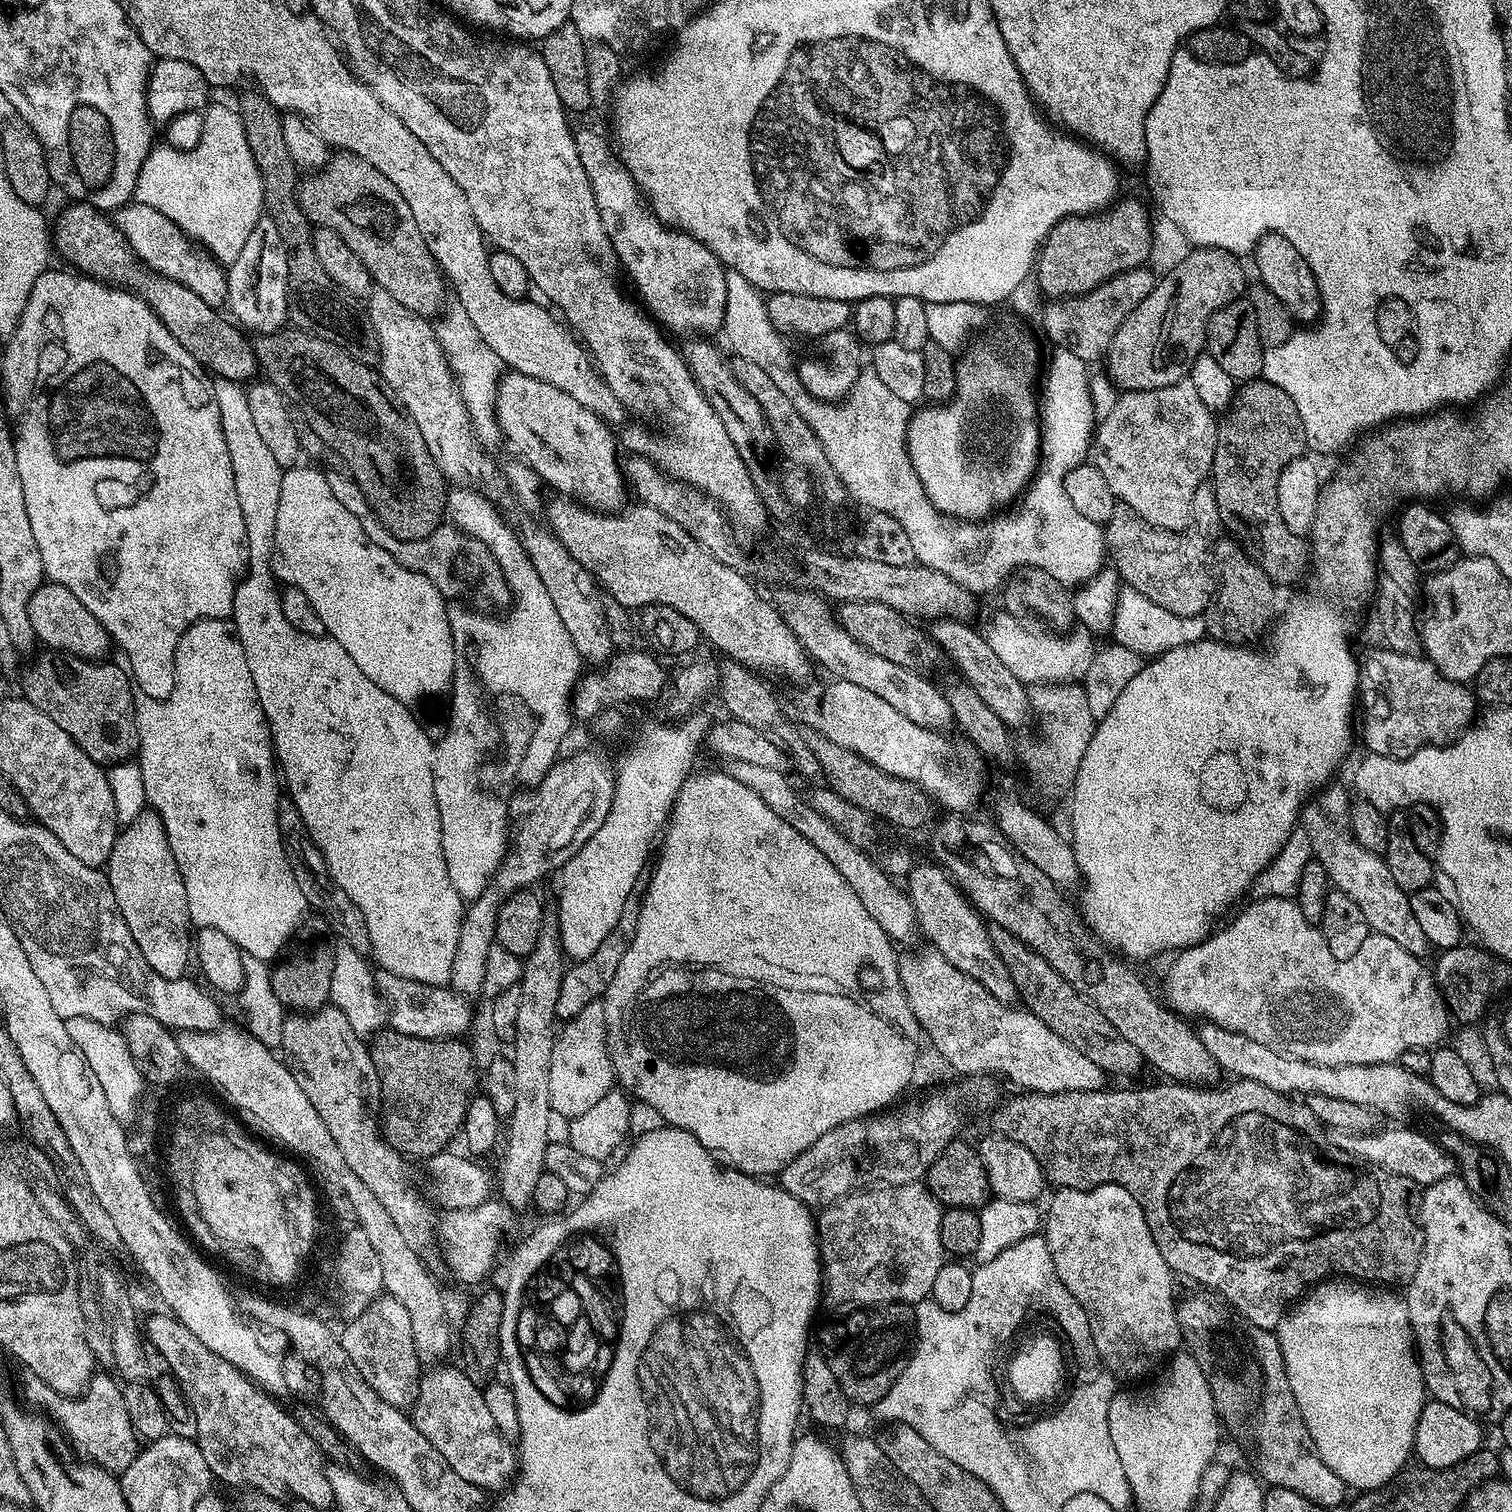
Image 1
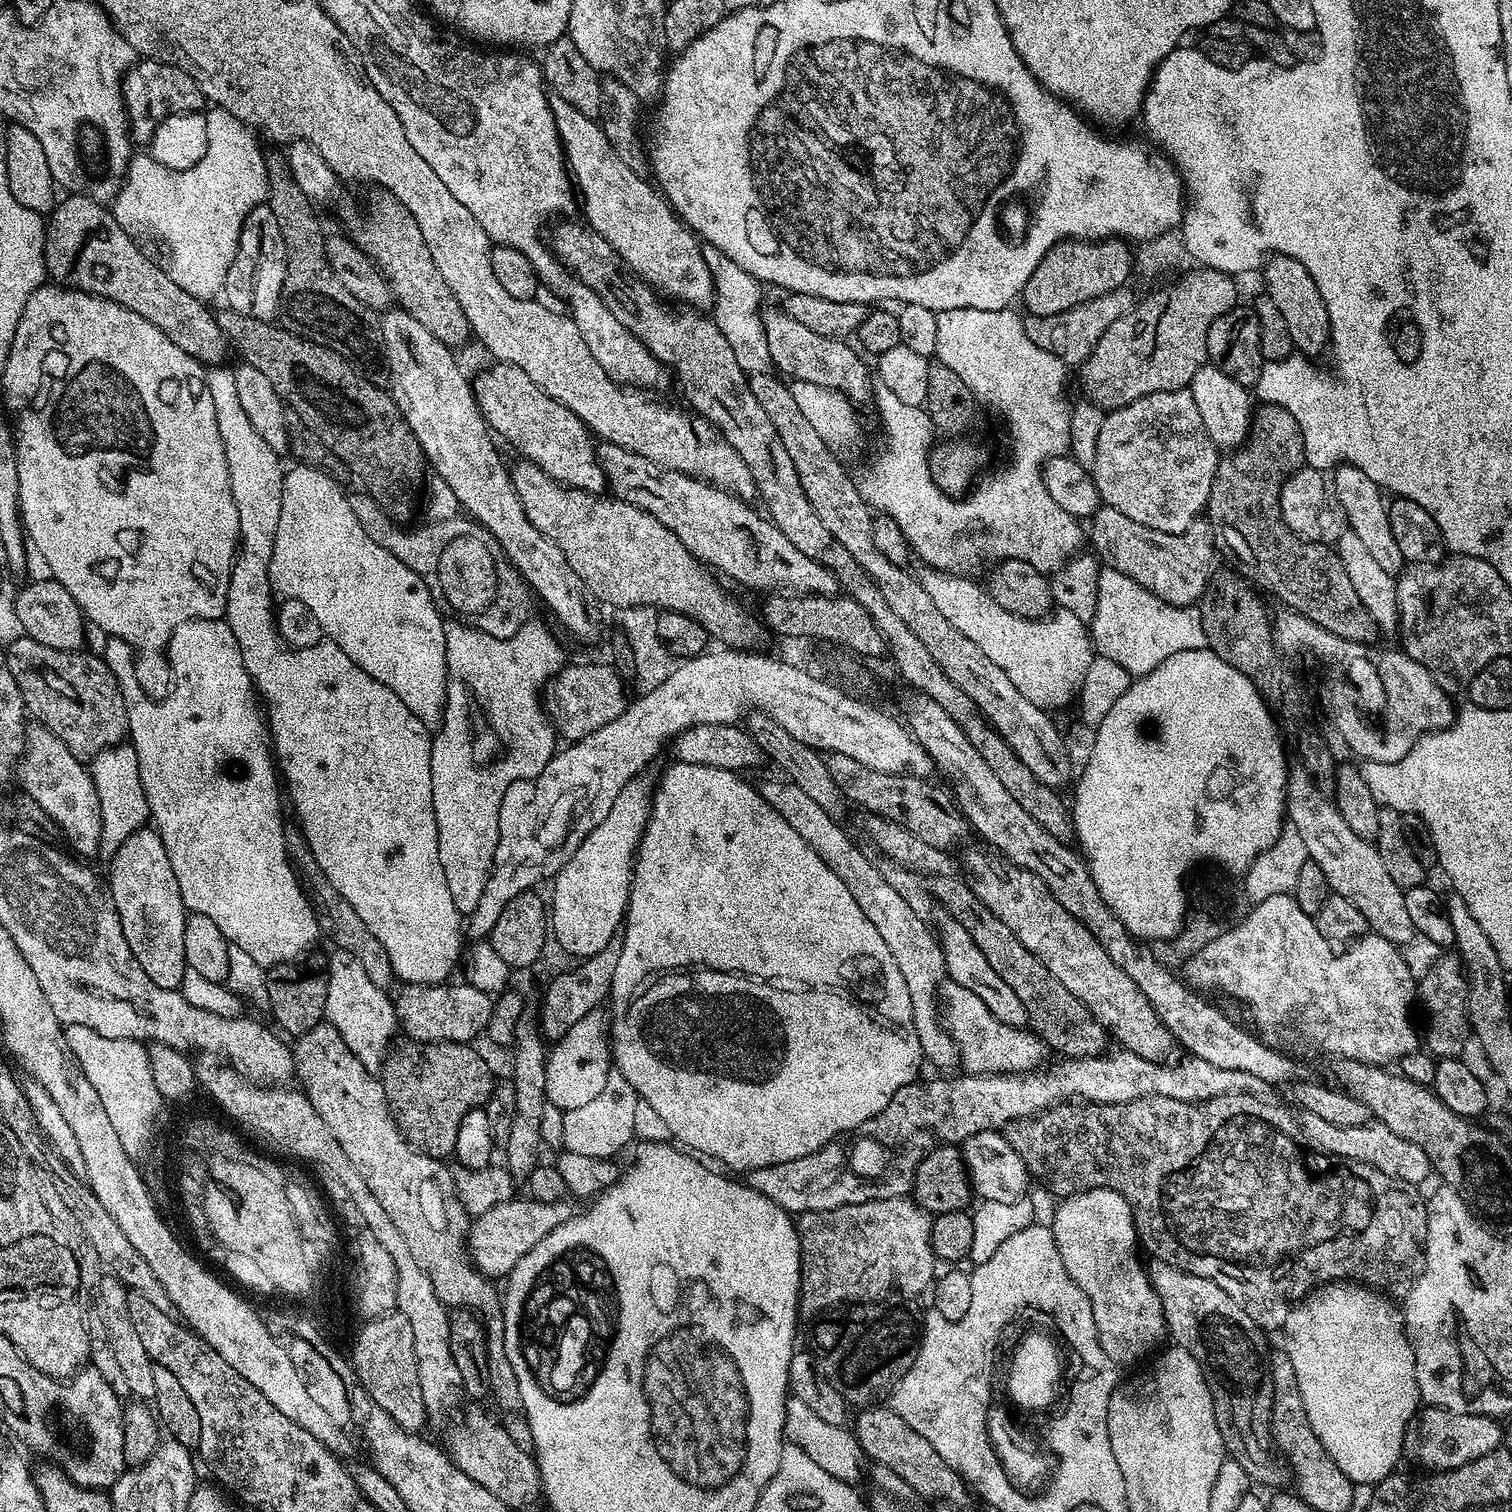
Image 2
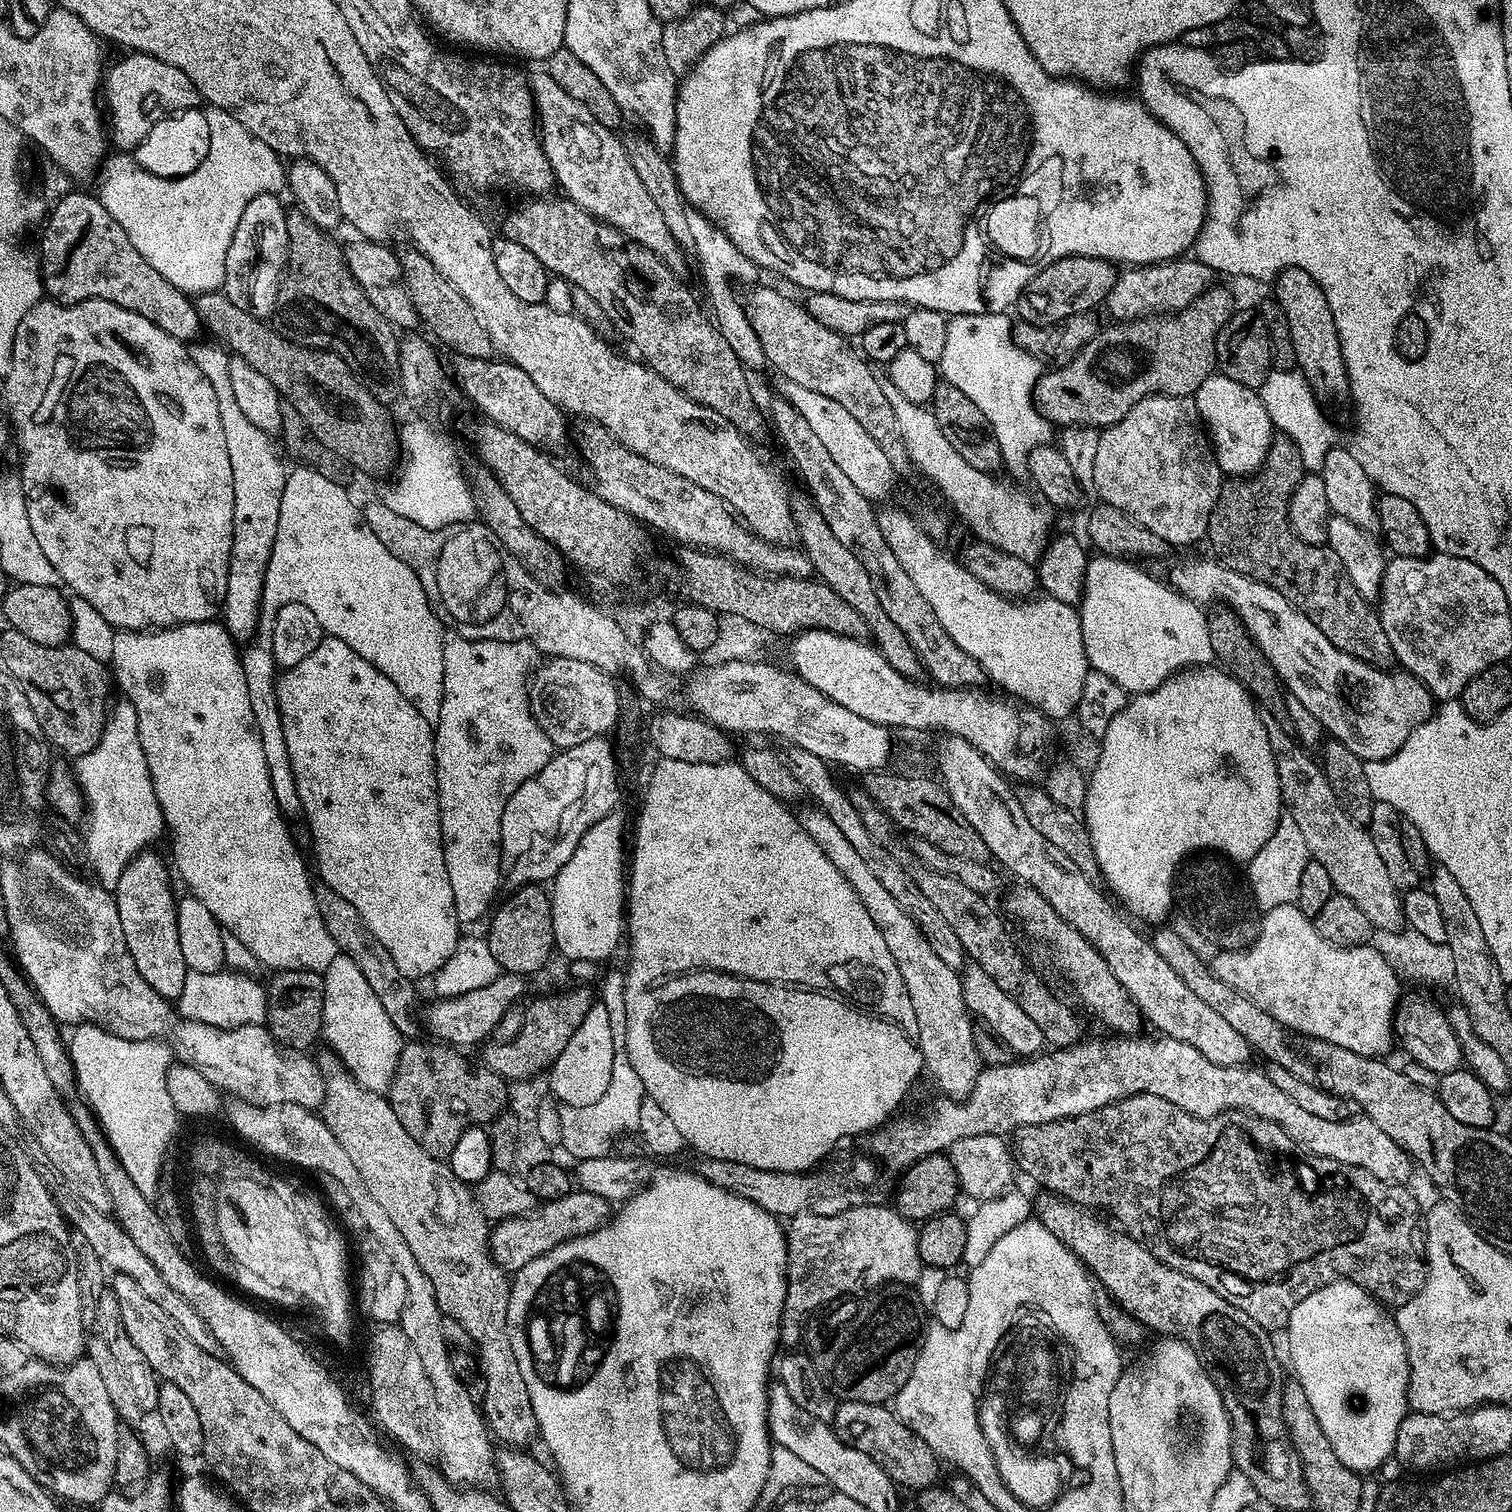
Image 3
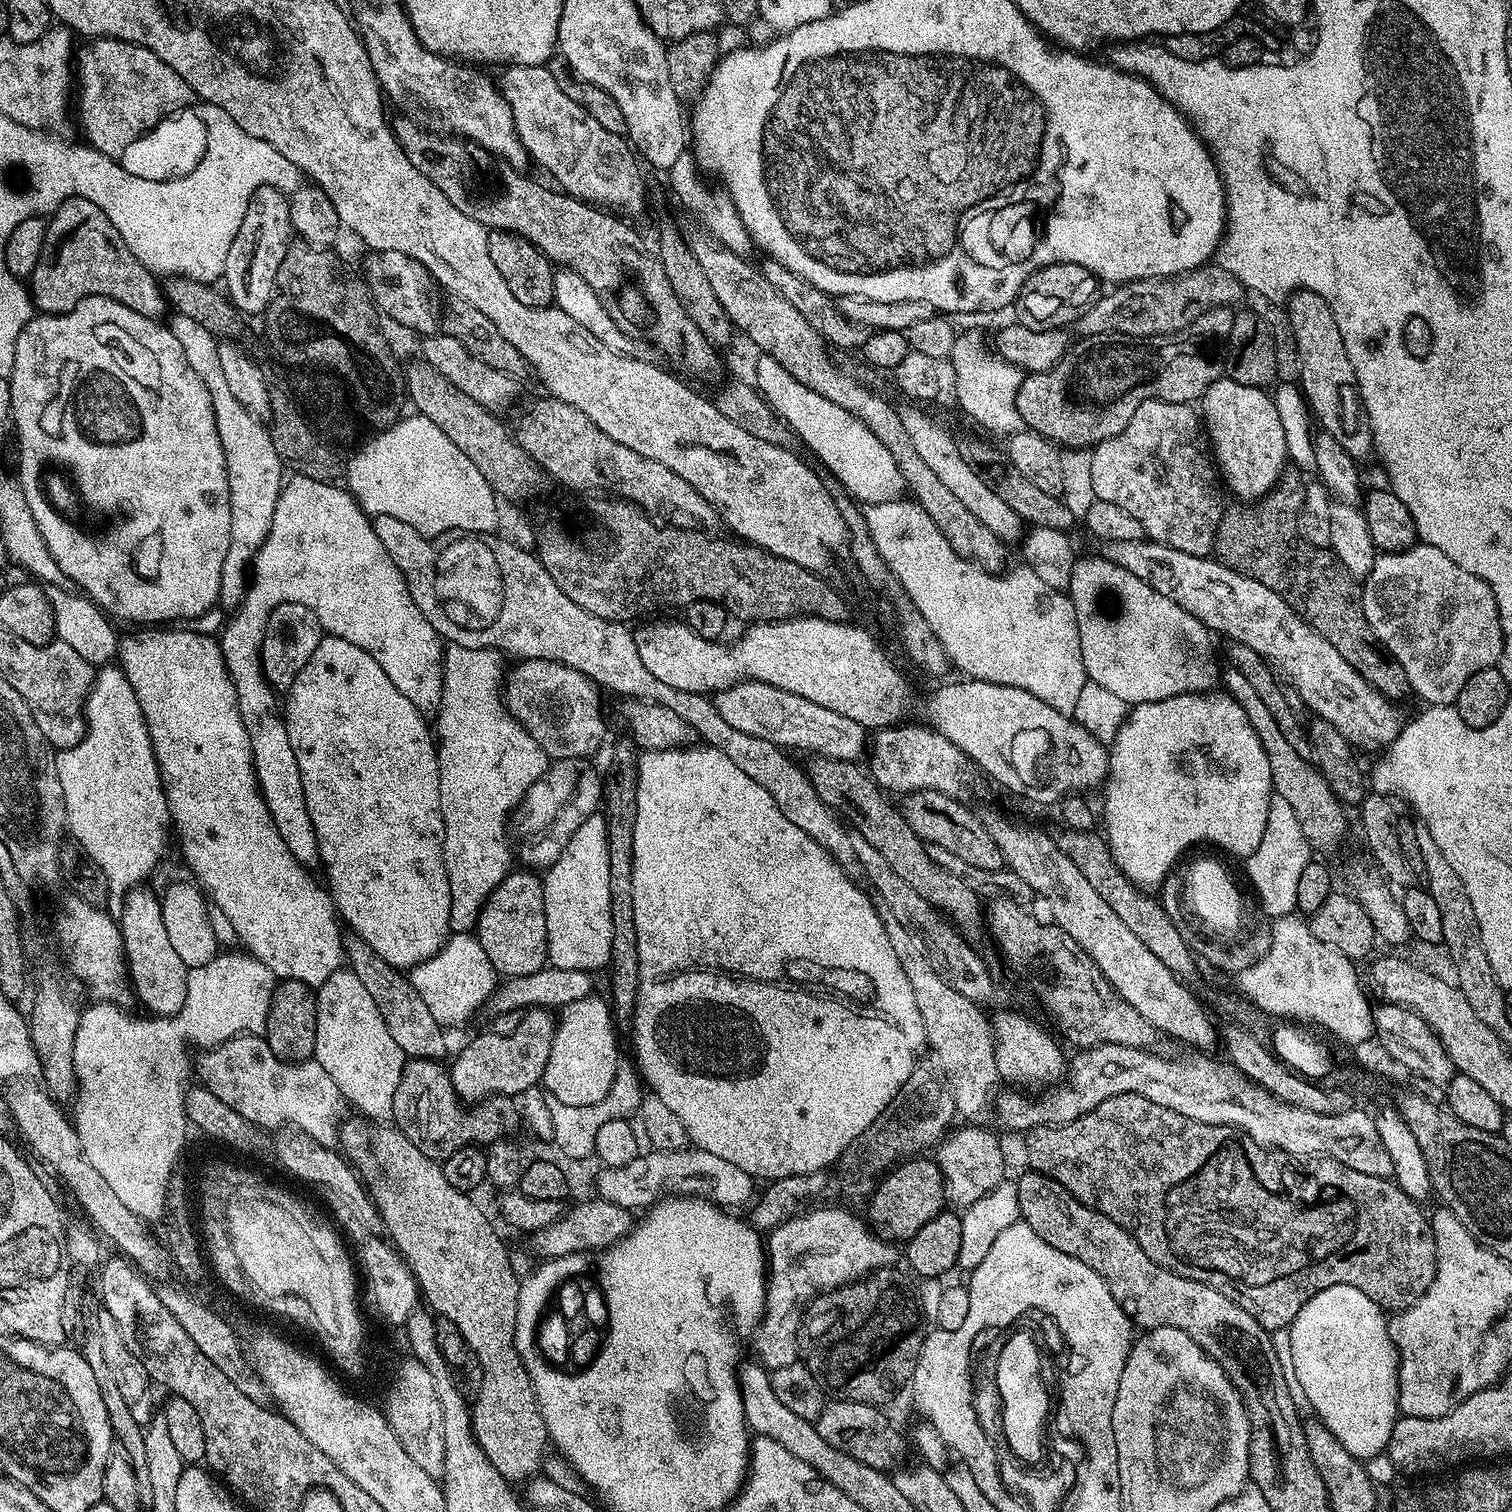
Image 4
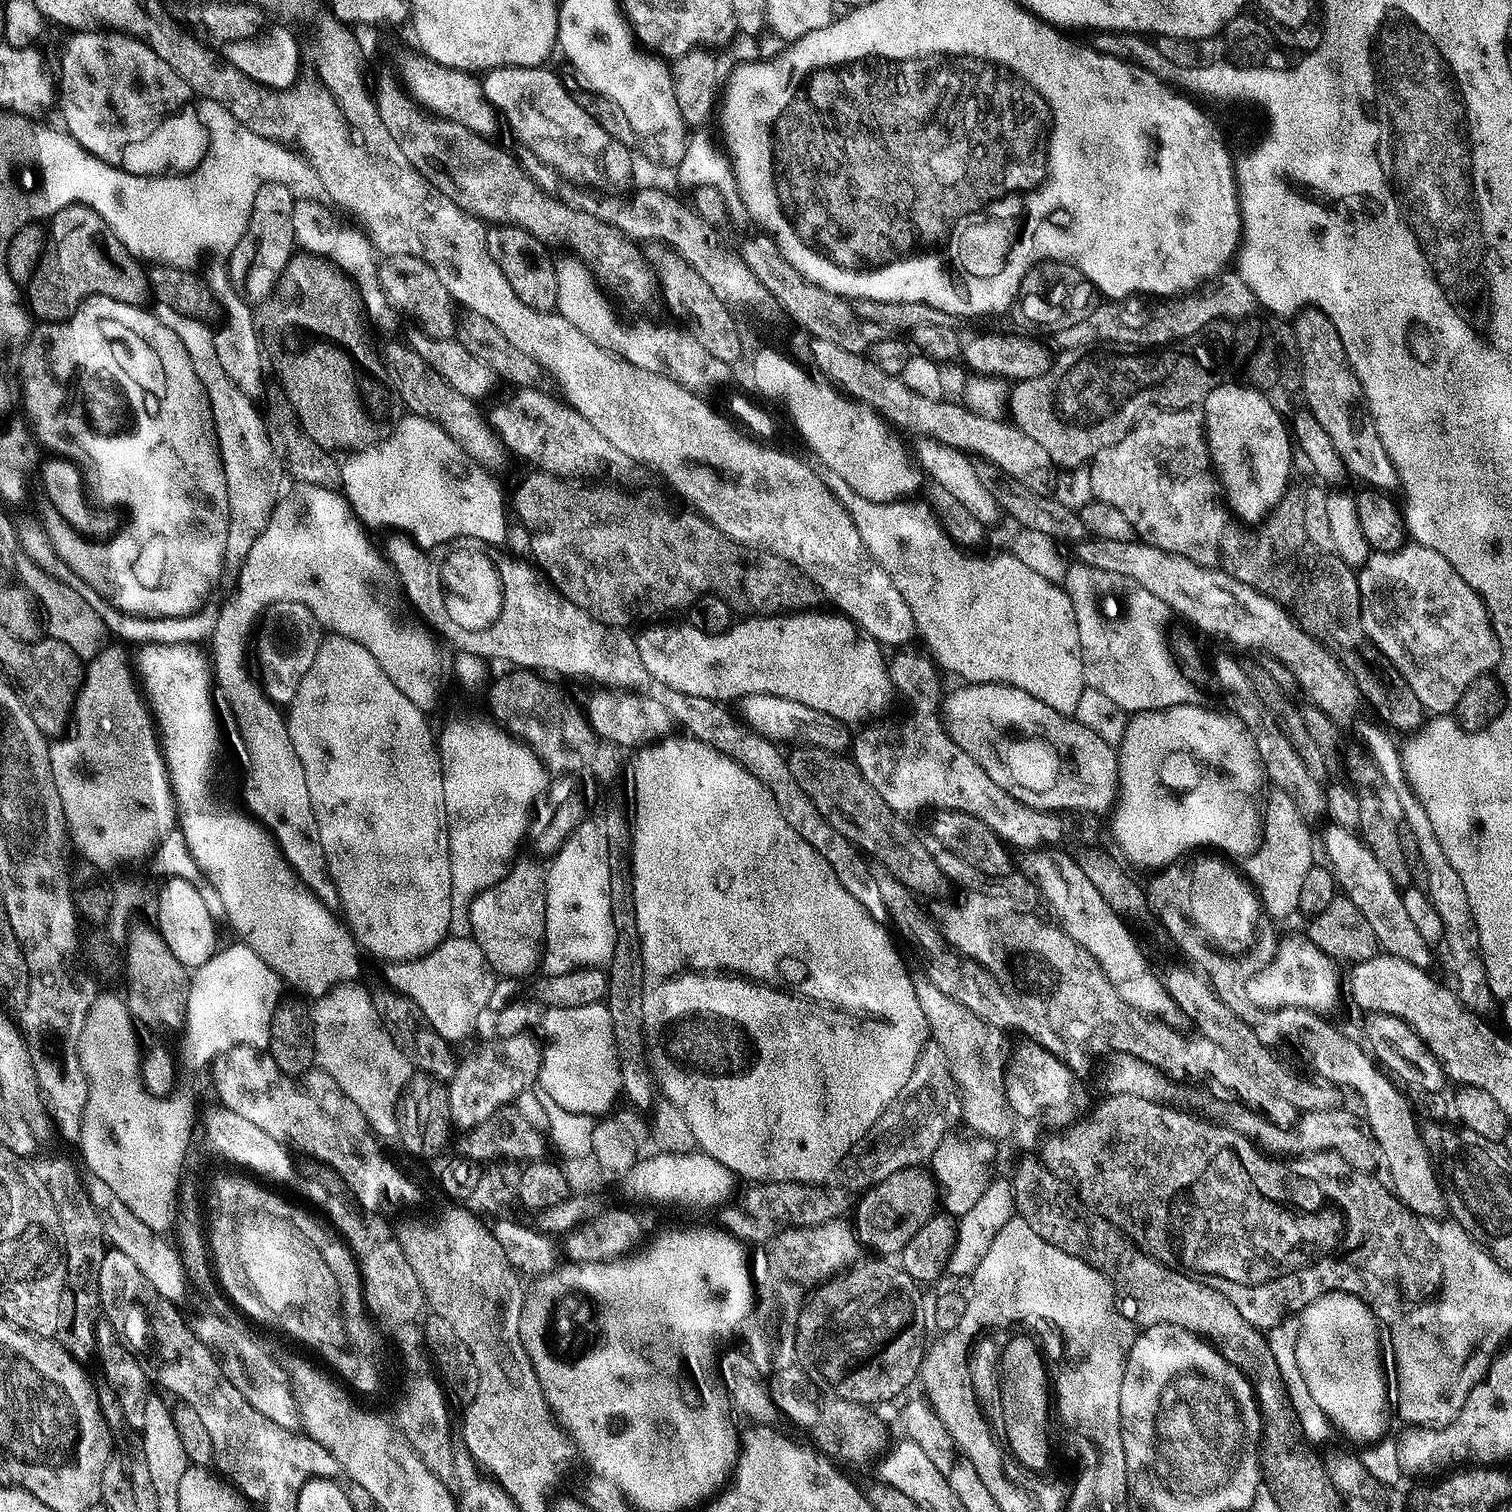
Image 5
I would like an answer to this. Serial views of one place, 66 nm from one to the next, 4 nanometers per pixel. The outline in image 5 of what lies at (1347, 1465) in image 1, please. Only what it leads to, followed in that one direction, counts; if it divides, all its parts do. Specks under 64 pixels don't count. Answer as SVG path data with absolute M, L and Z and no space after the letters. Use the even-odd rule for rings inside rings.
M1345 1292L1340 1293L1329 1293L1327 1296L1320 1297L1315 1300L1312 1304L1307 1304L1302 1310L1300 1322L1300 1337L1294 1341L1294 1347L1296 1349L1296 1361L1300 1367L1301 1374L1304 1375L1304 1381L1306 1386L1310 1390L1315 1401L1318 1402L1321 1409L1323 1409L1325 1415L1329 1421L1336 1423L1350 1436L1353 1436L1356 1440L1368 1440L1364 1442L1372 1442L1377 1438L1385 1435L1384 1427L1387 1426L1388 1420L1384 1415L1390 1412L1390 1388L1384 1385L1384 1368L1380 1365L1380 1332L1381 1329L1378 1327L1378 1321L1372 1311L1366 1307L1357 1296L1351 1296Z

